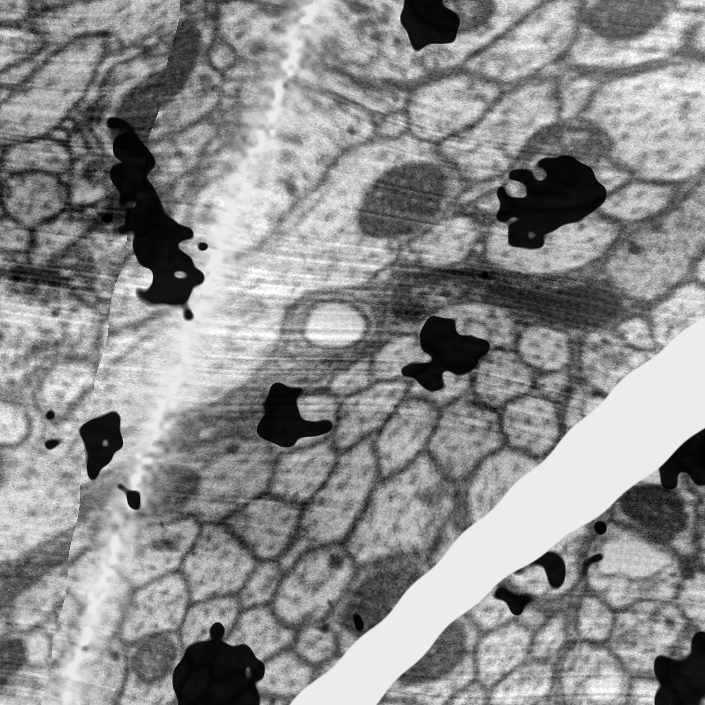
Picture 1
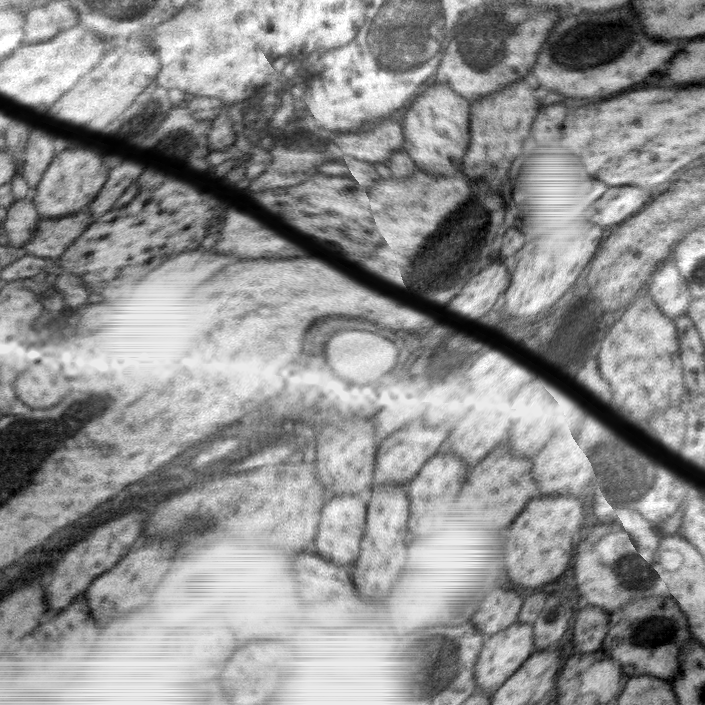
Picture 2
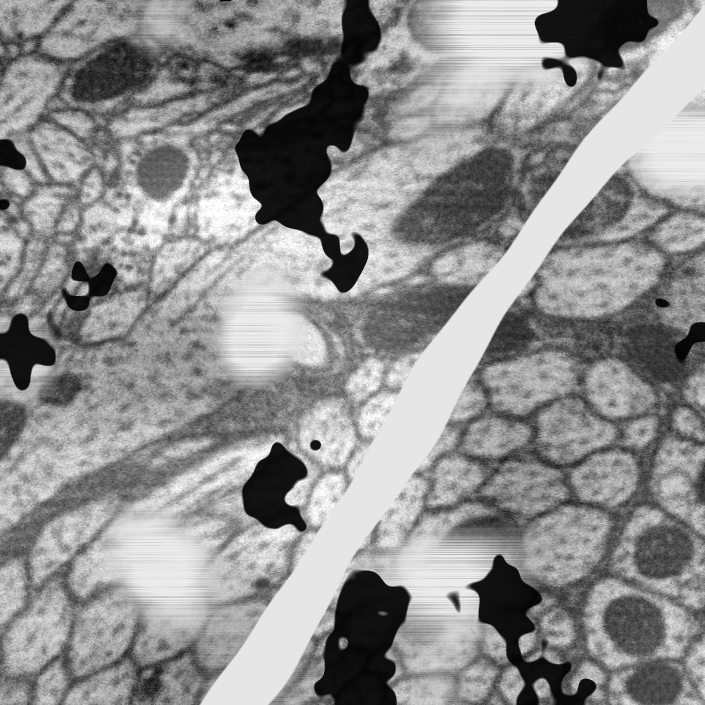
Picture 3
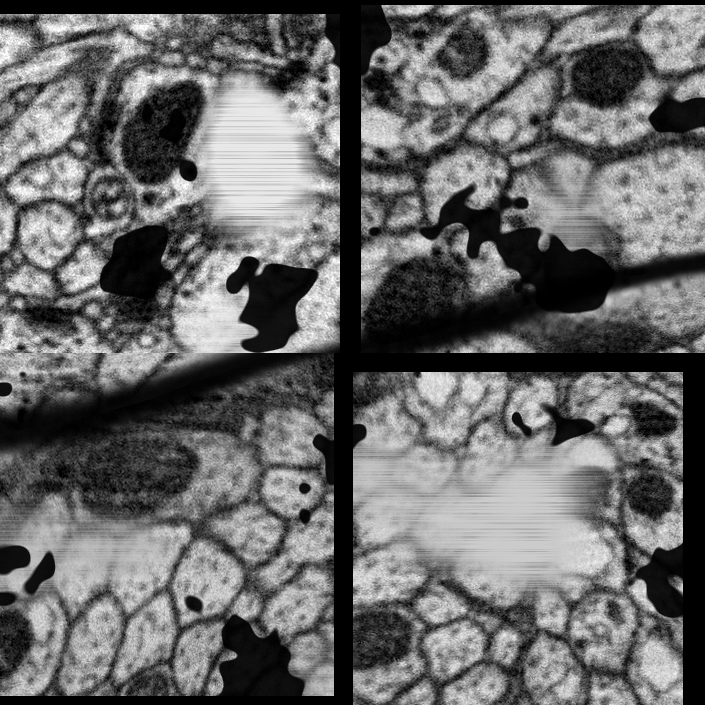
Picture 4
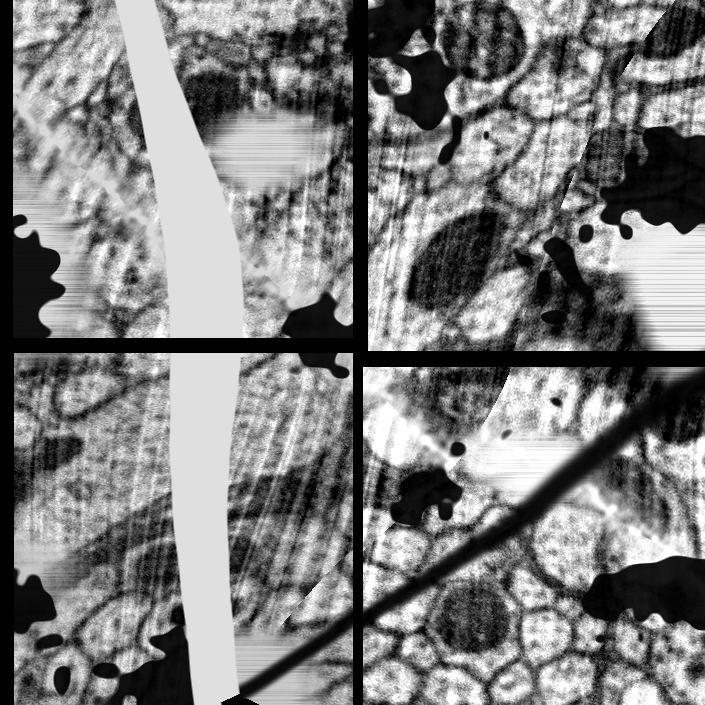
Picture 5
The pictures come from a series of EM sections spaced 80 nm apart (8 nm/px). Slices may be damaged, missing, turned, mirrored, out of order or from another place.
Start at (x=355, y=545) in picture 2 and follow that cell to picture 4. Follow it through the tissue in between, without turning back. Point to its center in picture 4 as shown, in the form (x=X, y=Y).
(x=290, y=492)

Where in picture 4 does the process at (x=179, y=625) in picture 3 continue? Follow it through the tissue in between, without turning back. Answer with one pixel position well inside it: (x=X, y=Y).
(x=154, y=634)

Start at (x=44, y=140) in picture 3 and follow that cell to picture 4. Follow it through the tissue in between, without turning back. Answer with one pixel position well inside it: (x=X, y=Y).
(x=46, y=235)

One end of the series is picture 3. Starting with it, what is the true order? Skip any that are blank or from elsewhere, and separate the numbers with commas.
3, 2, 5, 1, 4

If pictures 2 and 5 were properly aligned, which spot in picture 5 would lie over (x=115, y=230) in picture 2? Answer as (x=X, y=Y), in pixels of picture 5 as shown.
(x=113, y=250)

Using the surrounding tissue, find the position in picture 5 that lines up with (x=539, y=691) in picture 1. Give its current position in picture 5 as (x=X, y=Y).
(x=577, y=690)

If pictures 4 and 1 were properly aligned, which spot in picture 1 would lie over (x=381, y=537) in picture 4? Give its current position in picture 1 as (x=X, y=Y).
(x=395, y=468)

